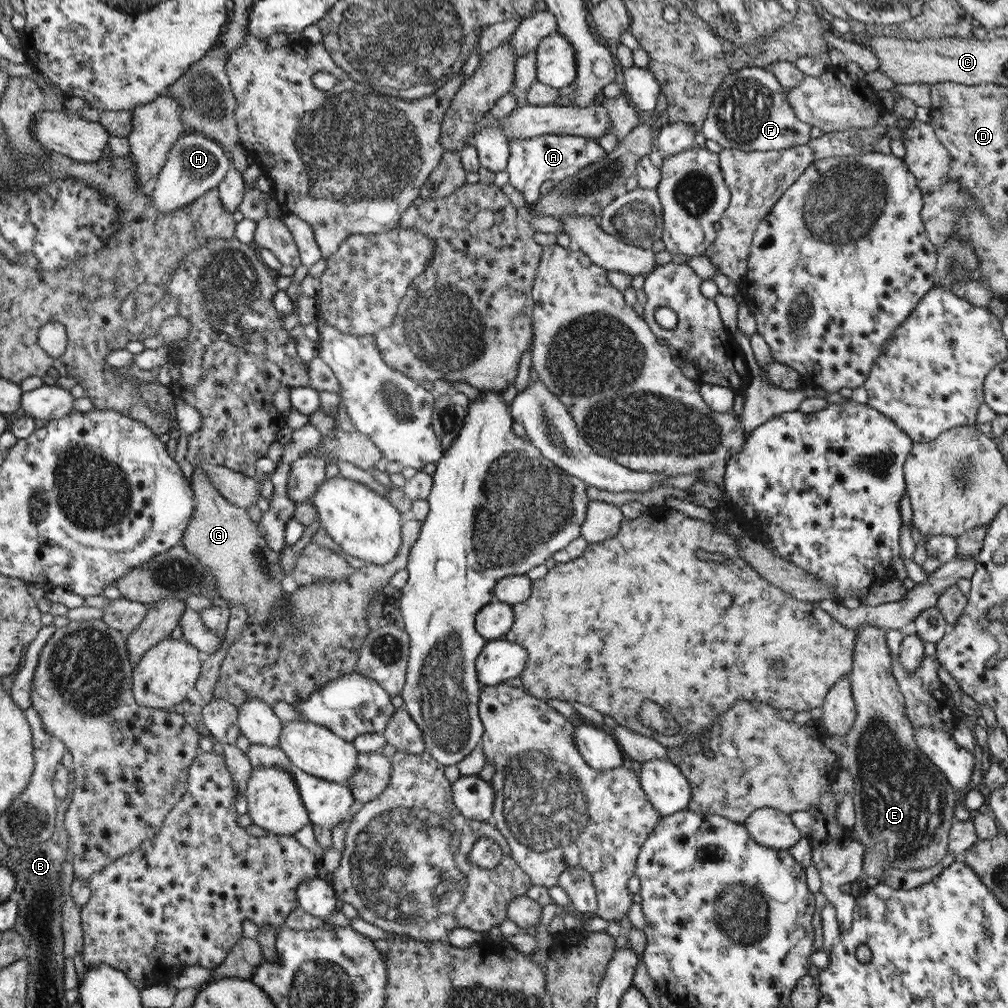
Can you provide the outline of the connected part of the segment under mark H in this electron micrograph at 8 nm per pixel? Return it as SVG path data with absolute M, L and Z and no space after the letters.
M187 131L172 145L168 161L157 176L156 187L150 195L155 202L155 210L168 214L193 203L206 191L218 187L231 166L231 158L216 140L201 133Z

